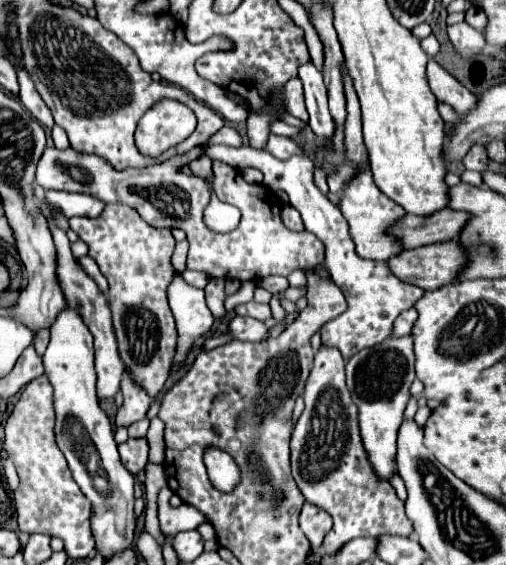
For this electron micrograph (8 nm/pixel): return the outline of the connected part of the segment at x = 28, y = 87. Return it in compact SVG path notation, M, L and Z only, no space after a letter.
M20 63L16 65L16 71L18 71L18 77L20 77L20 101L22 101L22 105L34 115L34 119L38 119L40 125L52 129L52 127L54 127L52 113L50 113L50 109L46 107L46 103L42 101L42 97L36 93L32 79L30 79L28 73L20 67Z

